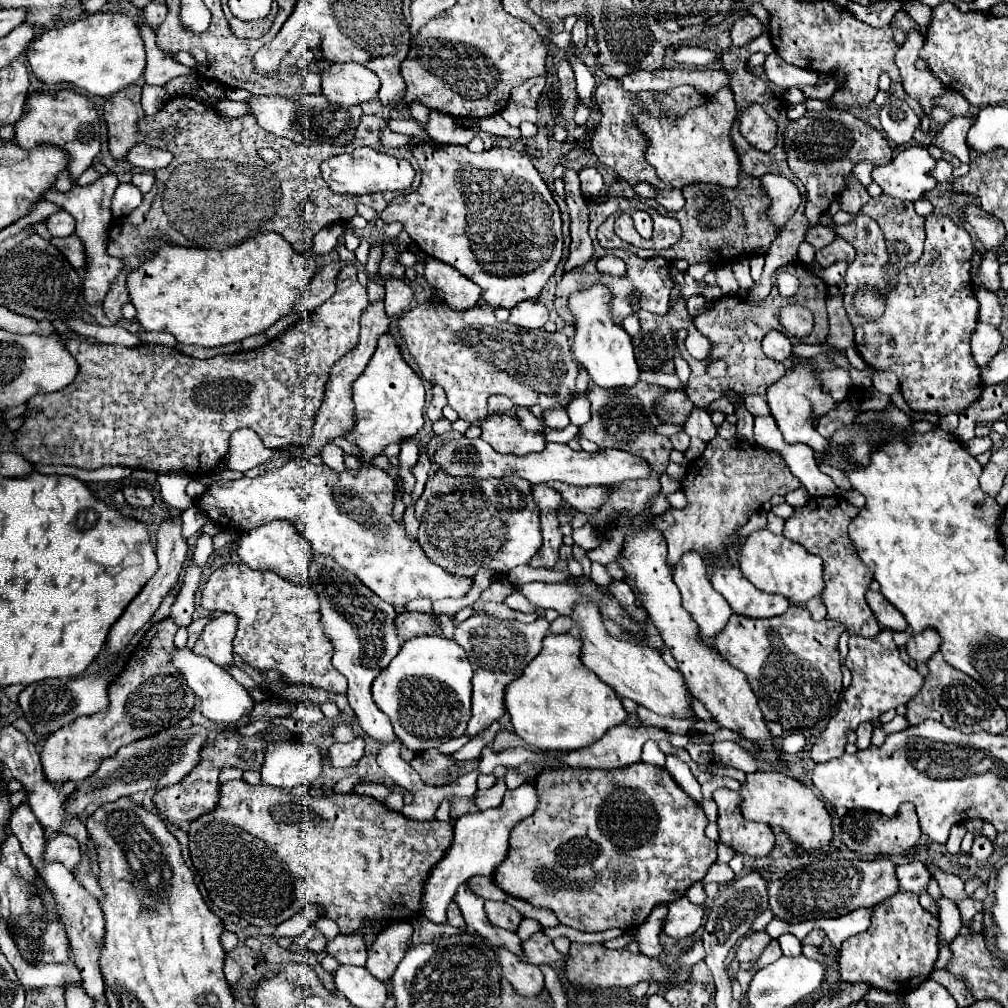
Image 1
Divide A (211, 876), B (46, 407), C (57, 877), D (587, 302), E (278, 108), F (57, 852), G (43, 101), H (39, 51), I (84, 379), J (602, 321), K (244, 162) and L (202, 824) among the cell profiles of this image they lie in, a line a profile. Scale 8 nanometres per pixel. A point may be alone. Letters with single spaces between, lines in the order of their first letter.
A L
B I
C
D J
E
F
G
H
K

